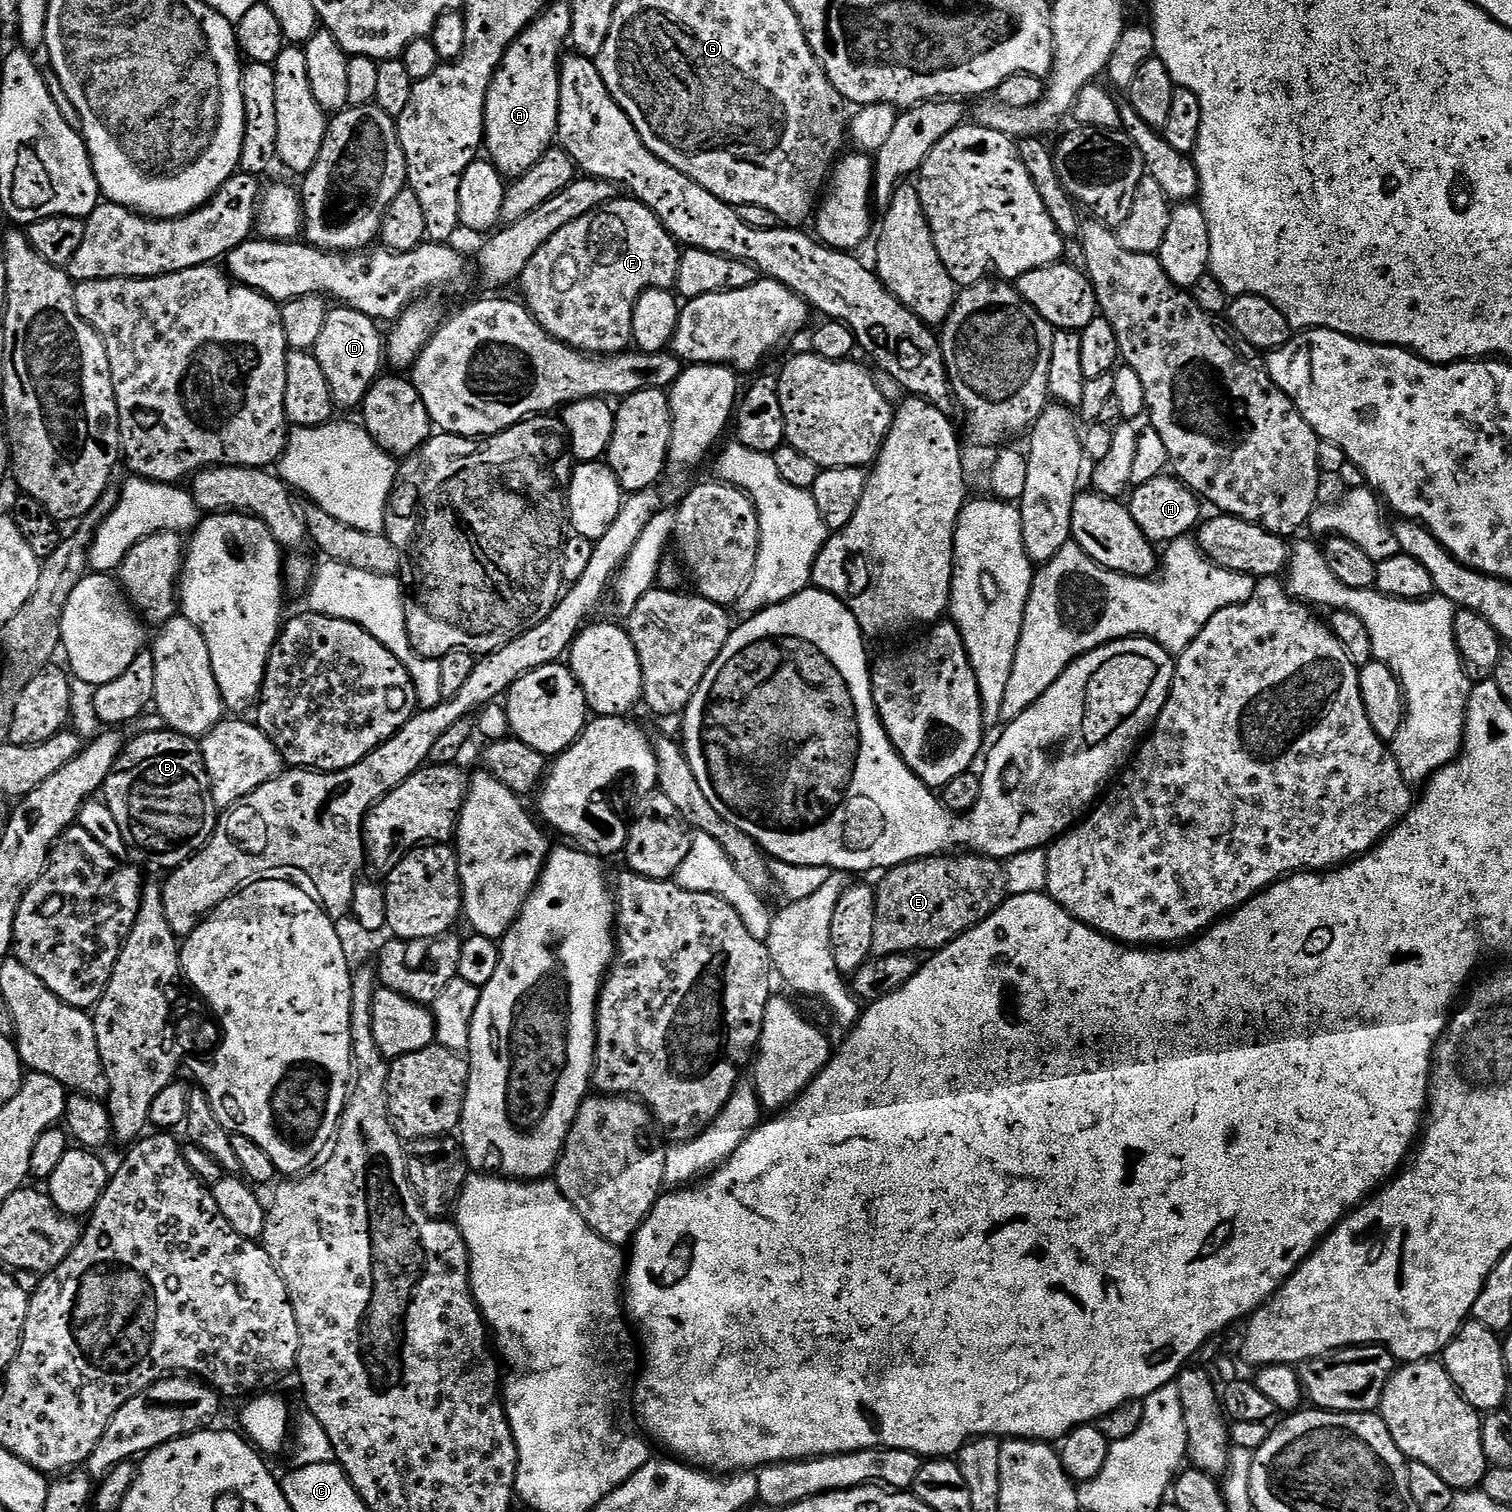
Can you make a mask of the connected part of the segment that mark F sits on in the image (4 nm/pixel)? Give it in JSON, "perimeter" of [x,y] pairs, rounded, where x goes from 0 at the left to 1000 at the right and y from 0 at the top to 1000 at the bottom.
{"perimeter":[[[408,131],[403,132],[399,138],[395,138],[394,140],[388,142],[374,149],[372,149],[372,151],[362,158],[362,160],[357,163],[356,167],[351,171],[348,179],[344,182],[343,186],[343,190],[347,192],[347,196],[345,196],[346,200],[348,202],[349,206],[351,206],[353,210],[354,210],[368,225],[370,225],[372,228],[376,228],[378,230],[381,230],[382,232],[387,234],[409,234],[413,232],[413,231],[416,229],[418,224],[418,206],[421,202],[421,197],[423,196],[423,194],[427,190],[444,191],[447,187],[450,167],[448,159],[440,152],[437,145],[435,145],[427,136],[424,135],[423,133],[420,131],[415,132],[415,132]]]}

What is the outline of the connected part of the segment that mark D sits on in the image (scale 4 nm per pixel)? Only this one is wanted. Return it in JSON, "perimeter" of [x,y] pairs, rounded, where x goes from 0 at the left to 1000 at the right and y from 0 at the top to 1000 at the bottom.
{"perimeter":[[[220,203],[214,211],[213,218],[209,224],[208,235],[216,253],[220,259],[220,264],[228,270],[237,271],[241,266],[241,261],[246,257],[249,249],[252,248],[251,238],[255,235],[255,225],[250,218],[249,212],[245,212],[233,204]]]}

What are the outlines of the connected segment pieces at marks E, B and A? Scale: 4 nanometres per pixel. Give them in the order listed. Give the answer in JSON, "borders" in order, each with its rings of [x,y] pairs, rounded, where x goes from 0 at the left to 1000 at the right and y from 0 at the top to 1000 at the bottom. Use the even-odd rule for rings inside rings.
{"borders":[[[[622,565],[620,566],[612,566],[610,569],[603,569],[601,571],[595,571],[593,574],[588,574],[584,577],[582,582],[582,587],[579,588],[579,591],[579,609],[578,610],[578,623],[577,628],[579,632],[588,632],[595,630],[601,631],[608,631],[610,627],[613,628],[621,628],[625,624],[632,622],[638,616],[641,616],[646,611],[649,611],[654,604],[661,601],[665,595],[665,577],[663,573],[662,569],[657,569],[655,566],[649,566],[647,565]]],[[[108,483],[95,484],[83,491],[82,497],[70,515],[67,528],[88,559],[90,558],[94,563],[103,566],[106,571],[118,573],[138,559],[138,556],[144,547],[144,535],[140,527],[140,518],[132,491],[128,487],[120,487],[118,484]]],[[[363,2],[336,31],[324,54],[320,73],[319,97],[322,105],[334,118],[348,116],[366,97],[370,69],[370,40],[378,22],[378,2]]]]}

